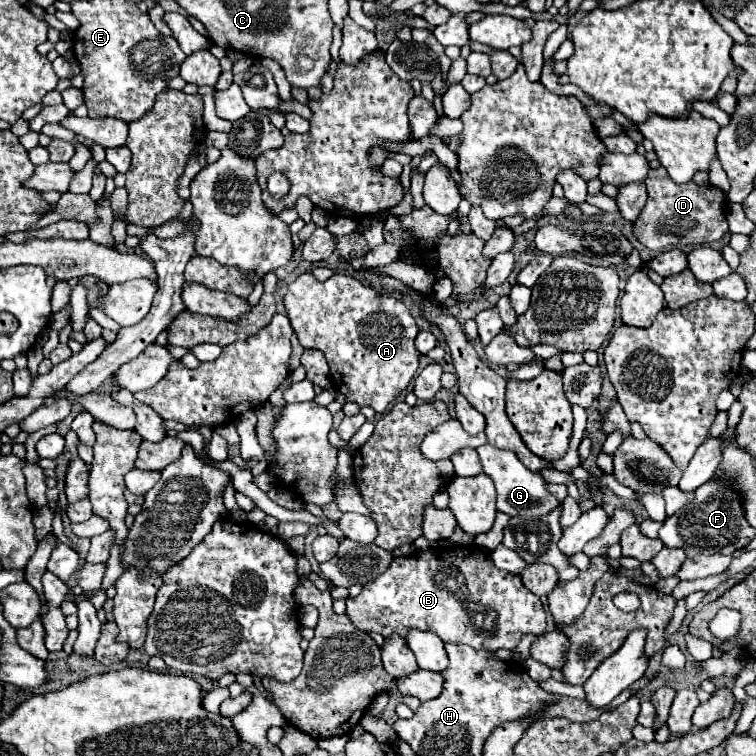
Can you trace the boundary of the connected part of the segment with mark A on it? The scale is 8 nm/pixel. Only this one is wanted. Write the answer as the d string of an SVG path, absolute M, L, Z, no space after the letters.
M305 272L293 284L289 284L285 308L287 316L291 316L291 326L299 338L299 344L303 348L317 348L325 354L331 370L331 384L345 396L347 402L371 406L377 414L383 414L387 406L411 384L421 356L415 348L415 336L419 328L401 300L377 294L377 290L363 286L353 276L333 274L329 280L319 282L311 272Z

